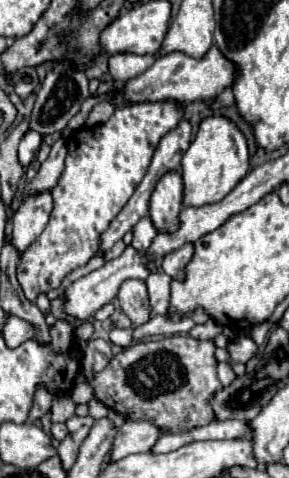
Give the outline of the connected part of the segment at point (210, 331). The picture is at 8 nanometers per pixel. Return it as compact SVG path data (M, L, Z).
M212 318L204 324L194 324L194 328L190 330L190 336L192 338L200 338L200 340L210 340L210 338L216 338L216 334L222 332L222 326L216 324Z

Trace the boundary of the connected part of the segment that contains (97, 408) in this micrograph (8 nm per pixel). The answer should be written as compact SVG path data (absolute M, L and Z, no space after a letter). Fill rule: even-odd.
M95 398L90 400L90 402L88 403L88 407L89 415L96 420L106 417L109 411L109 408L107 408L104 404L102 404L102 402Z

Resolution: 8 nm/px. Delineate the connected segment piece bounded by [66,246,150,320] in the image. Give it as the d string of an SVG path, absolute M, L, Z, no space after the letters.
M128 246L124 250L124 254L120 258L114 258L114 260L108 260L102 268L82 276L80 280L76 280L74 284L70 284L66 288L66 312L74 318L80 318L80 320L90 320L94 318L94 314L104 306L108 304L116 294L118 294L118 288L124 280L130 280L130 278L138 278L138 280L146 280L146 276L150 274L146 270L146 256L138 254L132 246Z

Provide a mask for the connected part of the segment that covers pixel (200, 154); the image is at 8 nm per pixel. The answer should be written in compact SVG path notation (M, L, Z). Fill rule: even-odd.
M208 116L200 122L198 134L182 158L184 202L188 206L204 206L220 202L248 172L250 164L248 140L226 116Z

